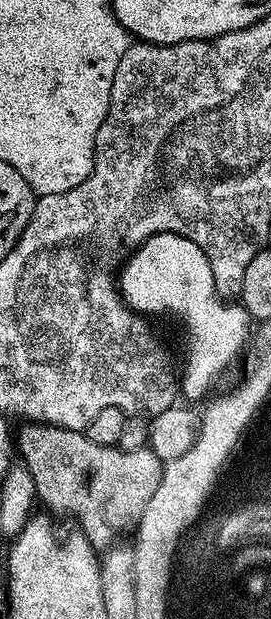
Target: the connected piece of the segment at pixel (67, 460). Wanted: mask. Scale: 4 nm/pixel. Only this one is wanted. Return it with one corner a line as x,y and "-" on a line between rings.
29,423
23,428
17,451
23,455
22,464
29,471
35,484
35,496
42,504
44,501
53,512
72,517
79,524
78,532
99,551
114,546
122,533
130,534
138,526
141,515
145,515
145,507
149,507
149,499
153,499
153,491
157,491
163,478
164,462
154,451
149,447
123,450
118,445
98,445
87,438
86,432
56,425

